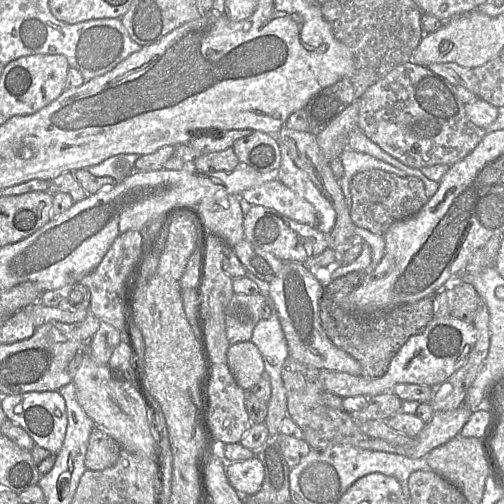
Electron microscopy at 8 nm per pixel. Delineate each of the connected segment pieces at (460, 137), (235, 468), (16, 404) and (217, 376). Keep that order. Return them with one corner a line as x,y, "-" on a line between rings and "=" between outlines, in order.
412,62
394,68
370,86
357,101
360,102
359,129
382,150
412,168
437,164
451,166
466,157
486,135
485,129
477,127
467,117
454,85
427,67
=
256,456
244,461
226,463
225,473
231,486
241,496
257,493
264,479
263,464
=
58,391
28,392
20,395
4,395
1,399
6,417
21,427
38,445
52,454
62,448
68,425
66,403
=
212,363
208,394
208,423
215,443
240,443
253,424
245,407
245,390
236,383
227,363

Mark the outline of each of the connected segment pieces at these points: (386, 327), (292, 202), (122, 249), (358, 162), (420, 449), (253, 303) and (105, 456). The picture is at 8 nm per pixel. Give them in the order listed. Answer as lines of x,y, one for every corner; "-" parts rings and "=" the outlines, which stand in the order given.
367,270
356,271
336,279
322,279
323,294
320,300
321,325
331,342
351,355
361,365
361,376
369,379
382,377
391,359
413,335
420,334
434,318
433,296
414,303
384,309
370,315
350,312
349,294
363,281
=
276,178
243,191
241,197
251,205
272,208
297,222
318,225
314,206
=
129,230
115,239
99,266
79,282
90,292
89,312
94,314
100,322
105,322
121,332
127,345
129,344
130,333
129,301
135,292
143,262
141,233
136,230
=
345,148
339,156
343,165
343,175
338,179
345,200
350,210
351,195
350,182
355,174
369,169
379,169
386,172
396,174
397,176
408,176
406,172
379,160
369,154
359,152
350,148
=
463,405
450,411
434,412
430,421
425,423
421,432
414,438
413,446
401,447
382,439
371,438
369,449
412,459
425,458
431,450
459,435
471,414
472,411
=
234,294
225,310
226,337
231,344
251,341
253,330
261,319
266,297
259,294
=
95,427
89,437
85,454
87,470
98,471
112,467
118,460
121,446
99,427

